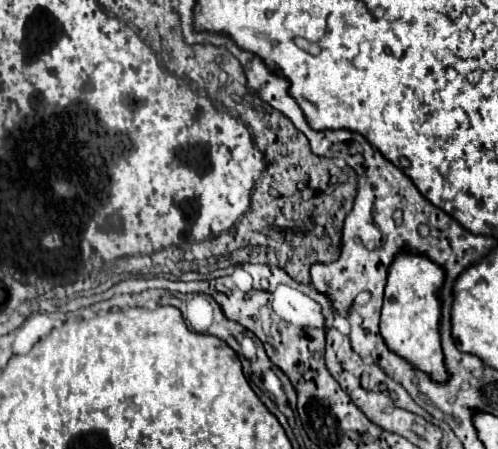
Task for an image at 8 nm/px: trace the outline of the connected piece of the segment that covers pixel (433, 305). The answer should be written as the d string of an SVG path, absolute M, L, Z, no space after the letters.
M408 250L398 252L388 268L388 282L384 290L384 306L380 316L380 334L388 350L404 358L416 370L428 374L438 384L444 384L450 378L440 346L442 302L438 296L444 286L444 278L444 268L432 262L428 256Z

